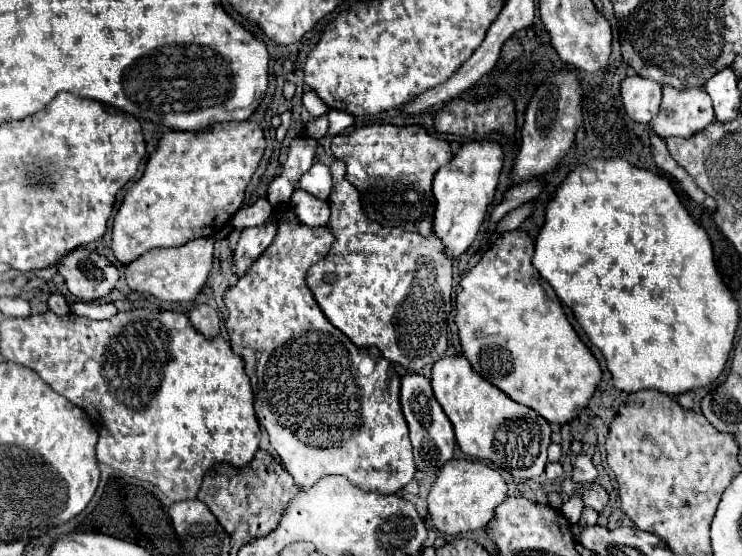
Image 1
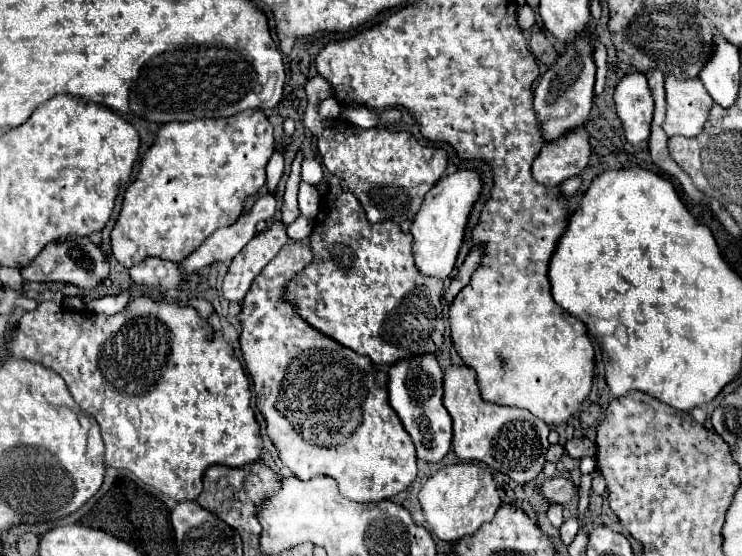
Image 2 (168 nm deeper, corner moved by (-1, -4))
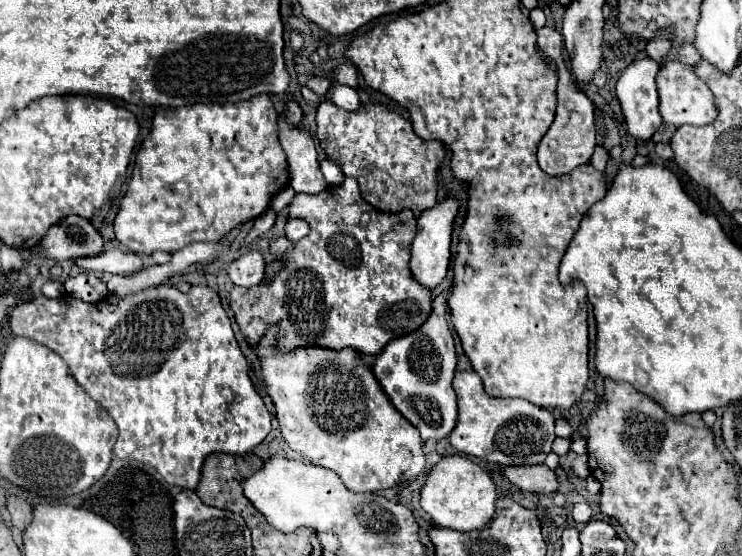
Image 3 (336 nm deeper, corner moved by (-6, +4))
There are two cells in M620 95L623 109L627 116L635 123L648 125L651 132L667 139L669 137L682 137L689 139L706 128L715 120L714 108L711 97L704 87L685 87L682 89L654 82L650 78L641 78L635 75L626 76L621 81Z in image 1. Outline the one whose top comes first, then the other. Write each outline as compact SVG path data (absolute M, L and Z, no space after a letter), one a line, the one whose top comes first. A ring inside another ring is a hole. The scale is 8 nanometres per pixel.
M635 73L621 81L620 95L627 116L635 123L649 125L659 112L662 87L658 82Z
M665 85L659 112L648 126L651 132L664 139L689 139L715 119L711 97L704 87L678 89Z

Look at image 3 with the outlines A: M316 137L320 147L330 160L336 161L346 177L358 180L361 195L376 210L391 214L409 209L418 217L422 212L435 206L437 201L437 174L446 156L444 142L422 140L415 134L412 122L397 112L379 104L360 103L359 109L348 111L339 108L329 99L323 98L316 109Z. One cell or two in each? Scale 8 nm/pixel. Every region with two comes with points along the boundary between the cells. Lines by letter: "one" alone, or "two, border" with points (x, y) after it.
A: one

